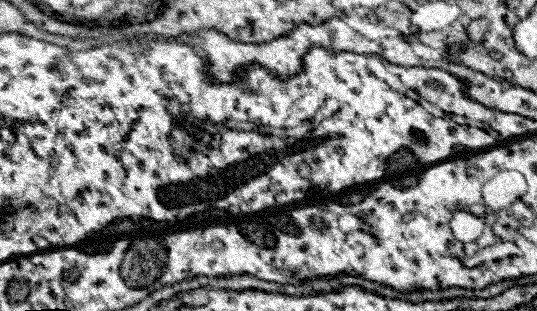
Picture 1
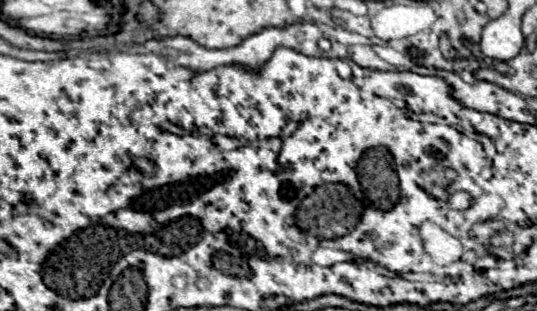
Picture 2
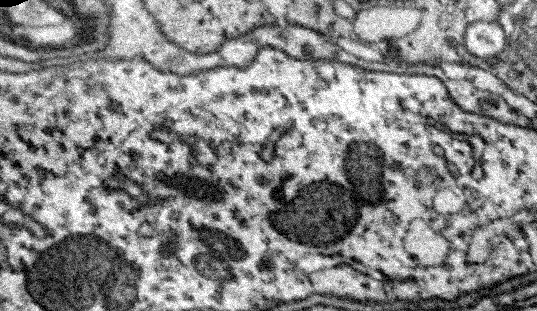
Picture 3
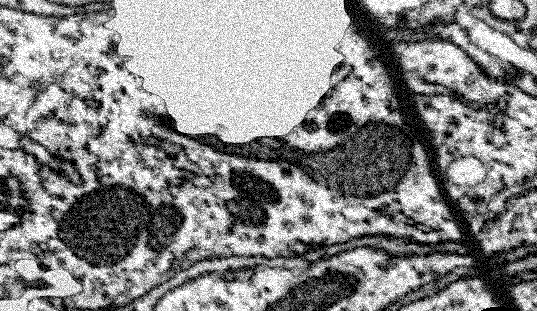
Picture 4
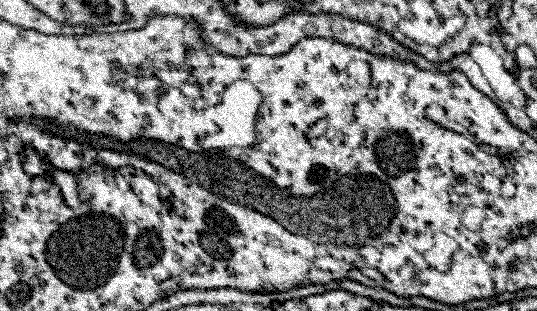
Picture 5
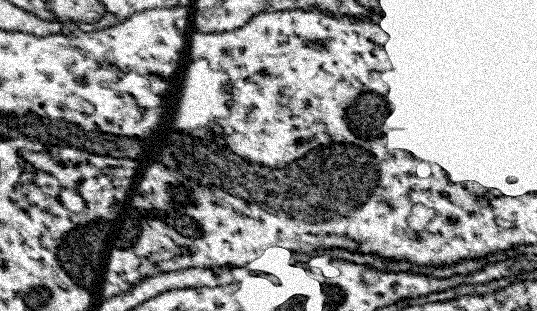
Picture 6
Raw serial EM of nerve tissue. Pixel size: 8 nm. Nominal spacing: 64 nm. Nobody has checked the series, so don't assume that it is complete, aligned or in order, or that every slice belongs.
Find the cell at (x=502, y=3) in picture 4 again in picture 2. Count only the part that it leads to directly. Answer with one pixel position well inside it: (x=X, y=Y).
(x=502, y=40)

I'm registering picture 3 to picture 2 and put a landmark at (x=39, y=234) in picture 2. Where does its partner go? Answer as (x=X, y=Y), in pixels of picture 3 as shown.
(x=29, y=247)

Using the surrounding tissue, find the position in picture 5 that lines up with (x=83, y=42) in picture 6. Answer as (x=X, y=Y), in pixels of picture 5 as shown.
(x=92, y=40)

